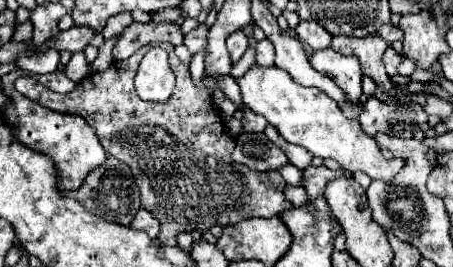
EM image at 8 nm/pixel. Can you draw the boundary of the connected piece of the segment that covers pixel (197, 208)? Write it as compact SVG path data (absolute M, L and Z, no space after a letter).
M174 53L168 57L170 59L170 67L176 75L176 89L170 97L170 101L166 103L146 103L136 95L134 89L134 75L136 75L136 67L140 63L140 55L132 55L126 61L114 61L106 71L98 73L90 73L88 77L84 77L74 91L70 93L56 93L40 83L36 83L32 77L20 77L16 79L16 89L26 95L28 99L54 109L54 111L62 111L62 113L74 113L86 119L86 123L96 131L100 145L104 147L104 151L120 161L124 161L130 169L132 175L136 179L138 191L140 191L140 201L142 207L152 213L162 229L158 235L158 241L162 245L178 245L176 235L180 231L208 231L212 225L236 225L244 219L252 219L252 217L276 217L280 213L284 213L286 209L292 209L292 203L286 199L284 189L286 189L286 181L282 179L282 175L278 171L270 171L270 173L254 173L252 169L246 169L244 165L238 165L230 153L234 149L234 137L226 133L224 129L224 121L218 115L218 109L212 103L212 93L210 89L202 93L202 89L198 89L192 83L188 65L182 63Z

